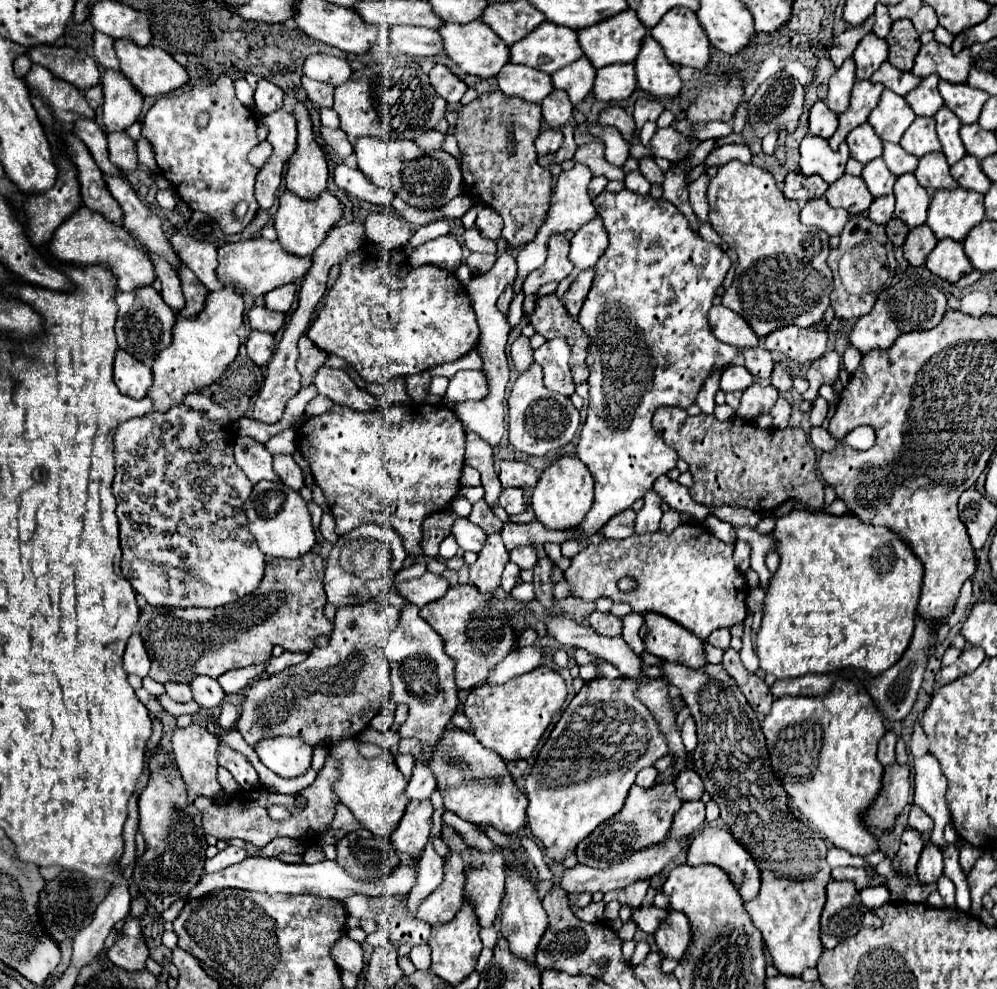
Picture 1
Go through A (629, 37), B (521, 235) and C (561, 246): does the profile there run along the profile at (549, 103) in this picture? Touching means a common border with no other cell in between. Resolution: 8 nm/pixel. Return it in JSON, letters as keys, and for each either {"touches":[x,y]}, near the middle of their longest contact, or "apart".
{"A":"apart","B":{"touches":[541,111]},"C":"apart"}

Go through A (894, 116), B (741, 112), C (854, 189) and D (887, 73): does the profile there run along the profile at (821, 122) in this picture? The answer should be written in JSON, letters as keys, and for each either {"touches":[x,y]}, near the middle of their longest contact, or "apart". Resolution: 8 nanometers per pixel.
{"A":"apart","B":"apart","C":"apart","D":"apart"}

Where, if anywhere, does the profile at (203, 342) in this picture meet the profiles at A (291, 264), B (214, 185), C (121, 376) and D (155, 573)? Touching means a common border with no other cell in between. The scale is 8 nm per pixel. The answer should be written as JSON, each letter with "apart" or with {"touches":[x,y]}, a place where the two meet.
{"A":{"touches":[235,288]},"B":"apart","C":{"touches":[152,381]},"D":{"touches":[175,405]}}

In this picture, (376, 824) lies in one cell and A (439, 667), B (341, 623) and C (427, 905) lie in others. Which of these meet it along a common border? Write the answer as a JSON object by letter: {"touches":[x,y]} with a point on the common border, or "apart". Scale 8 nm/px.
{"A":{"touches":[405,790]},"B":{"touches":[342,739]},"C":"apart"}

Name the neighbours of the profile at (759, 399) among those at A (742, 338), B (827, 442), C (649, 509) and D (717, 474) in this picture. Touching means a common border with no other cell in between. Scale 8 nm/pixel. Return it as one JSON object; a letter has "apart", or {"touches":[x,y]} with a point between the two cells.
{"A":"apart","B":"apart","C":"apart","D":{"touches":[744,418]}}

